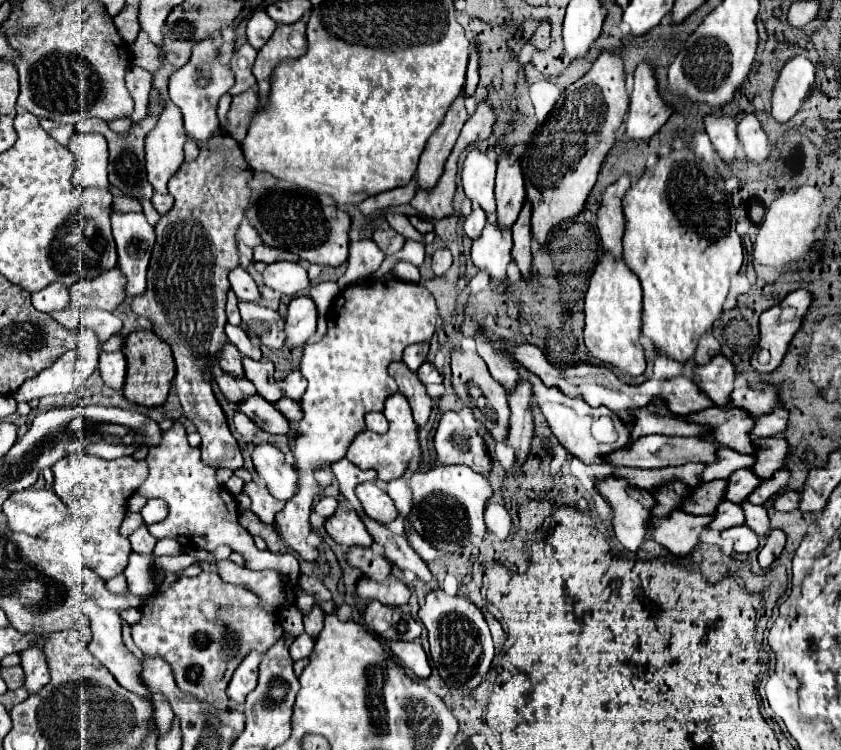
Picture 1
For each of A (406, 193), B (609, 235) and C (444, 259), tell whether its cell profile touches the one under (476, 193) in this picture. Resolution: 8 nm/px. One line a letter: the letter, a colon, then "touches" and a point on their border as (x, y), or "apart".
A: apart
B: apart
C: apart

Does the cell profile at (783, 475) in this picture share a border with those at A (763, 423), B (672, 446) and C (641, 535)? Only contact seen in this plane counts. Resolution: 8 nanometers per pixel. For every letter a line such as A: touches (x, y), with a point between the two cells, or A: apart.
A: apart
B: apart
C: apart

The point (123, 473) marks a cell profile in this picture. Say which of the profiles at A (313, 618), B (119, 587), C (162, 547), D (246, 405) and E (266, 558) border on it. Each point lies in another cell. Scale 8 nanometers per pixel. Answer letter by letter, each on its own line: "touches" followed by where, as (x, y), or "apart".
A: apart
B: touches (114, 576)
C: apart
D: apart
E: touches (146, 475)

